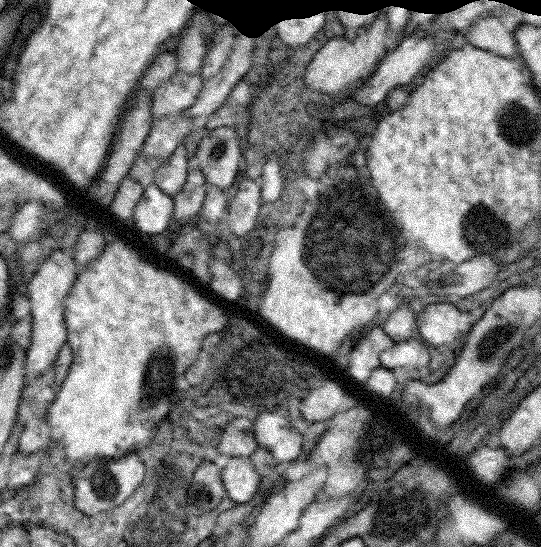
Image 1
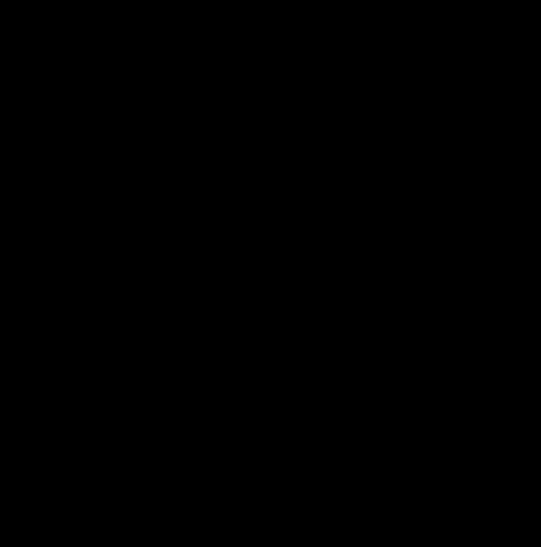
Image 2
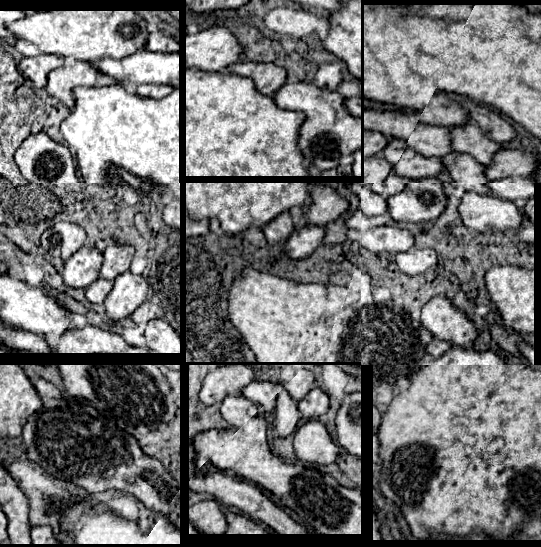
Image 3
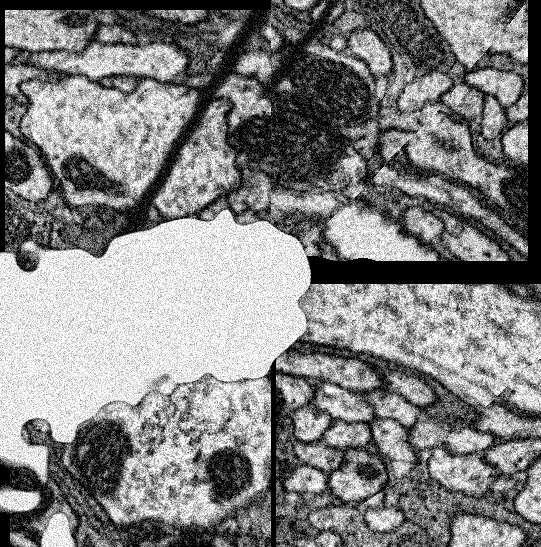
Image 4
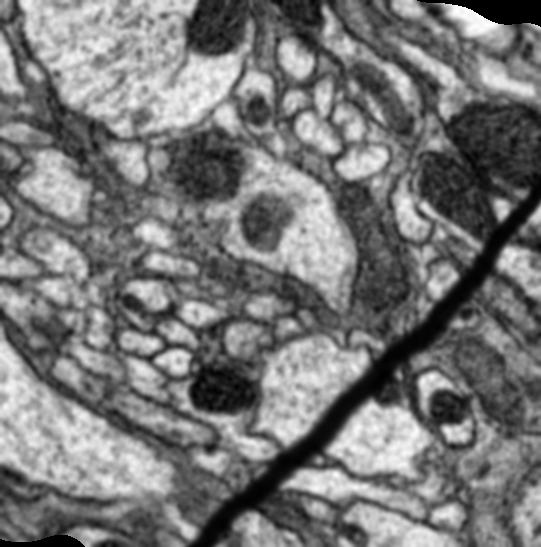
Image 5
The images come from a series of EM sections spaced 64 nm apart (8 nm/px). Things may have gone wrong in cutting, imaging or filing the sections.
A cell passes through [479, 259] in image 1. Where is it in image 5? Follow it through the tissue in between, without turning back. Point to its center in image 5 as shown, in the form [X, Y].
[256, 91]

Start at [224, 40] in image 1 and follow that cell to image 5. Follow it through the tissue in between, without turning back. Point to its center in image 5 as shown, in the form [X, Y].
[62, 291]

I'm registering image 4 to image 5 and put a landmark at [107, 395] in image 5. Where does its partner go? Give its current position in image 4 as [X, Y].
[362, 373]

